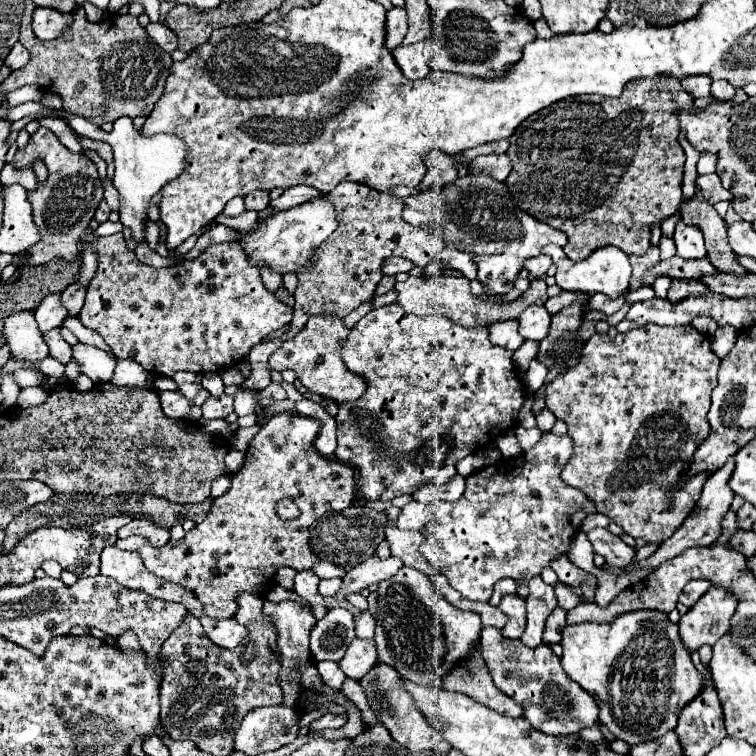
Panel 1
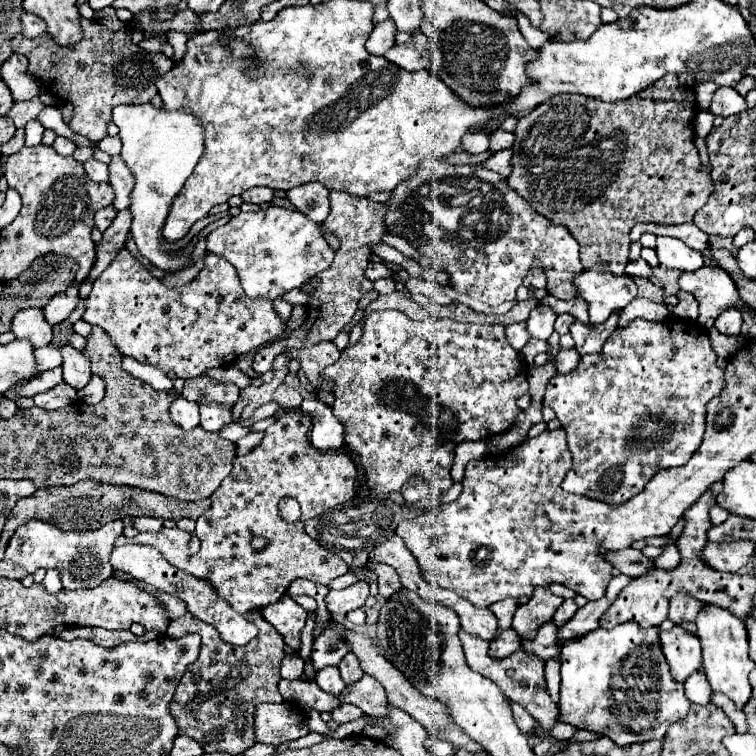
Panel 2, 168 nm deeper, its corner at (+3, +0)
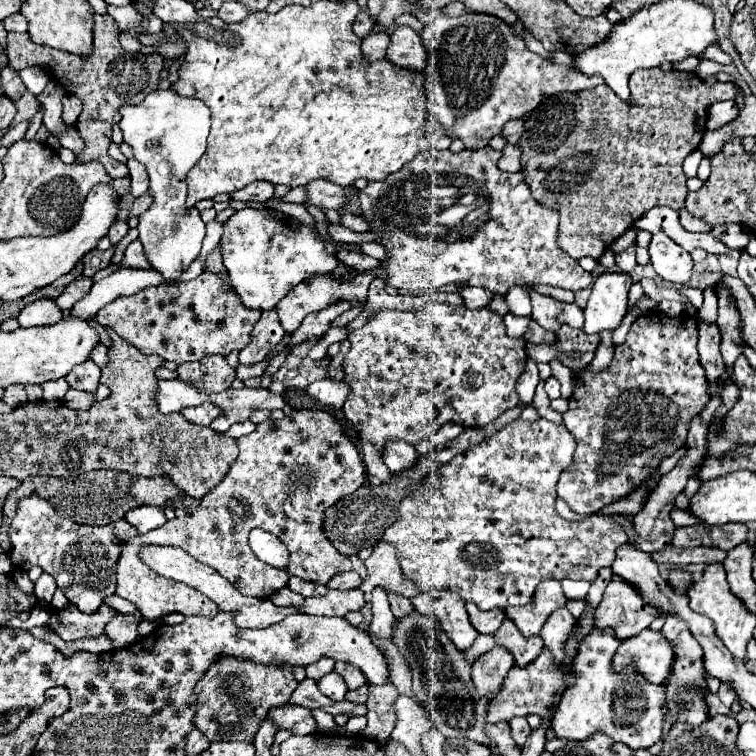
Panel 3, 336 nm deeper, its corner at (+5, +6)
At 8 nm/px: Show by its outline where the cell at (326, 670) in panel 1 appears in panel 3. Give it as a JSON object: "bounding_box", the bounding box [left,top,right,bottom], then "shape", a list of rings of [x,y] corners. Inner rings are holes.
{"bounding_box":[319,672,347,702],"shape":[[[335,672],[327,674],[325,678],[321,678],[319,690],[321,690],[321,694],[325,694],[327,698],[331,698],[333,702],[345,700],[345,694],[347,694],[347,686],[345,686],[343,678],[341,678],[339,674],[335,674]]]}

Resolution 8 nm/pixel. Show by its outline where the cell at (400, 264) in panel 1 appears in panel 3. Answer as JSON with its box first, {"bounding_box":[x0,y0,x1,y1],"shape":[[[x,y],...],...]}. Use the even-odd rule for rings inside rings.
{"bounding_box":[337,248,381,272],"shape":[[[339,248],[337,250],[337,260],[345,262],[347,266],[359,270],[359,272],[367,272],[367,270],[373,270],[373,268],[379,268],[381,262],[363,254],[363,252],[355,252],[355,250],[345,250],[345,248]]]}

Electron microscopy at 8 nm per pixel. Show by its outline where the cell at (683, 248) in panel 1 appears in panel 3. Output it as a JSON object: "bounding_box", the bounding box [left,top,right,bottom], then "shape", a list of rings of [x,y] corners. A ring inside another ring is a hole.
{"bounding_box":[649,232,693,284],"shape":[[[663,232],[653,234],[651,244],[649,244],[649,254],[651,254],[651,264],[655,272],[673,284],[685,284],[691,278],[691,268],[693,260],[687,250],[683,250],[679,244],[675,244],[669,236]]]}

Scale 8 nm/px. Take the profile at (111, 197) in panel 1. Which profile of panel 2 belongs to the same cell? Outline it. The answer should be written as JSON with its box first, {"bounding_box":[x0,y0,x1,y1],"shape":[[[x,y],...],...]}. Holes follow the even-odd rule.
{"bounding_box":[85,158,109,182],"shape":[[[89,158],[85,164],[85,172],[95,182],[109,182],[109,168],[103,162],[97,162],[95,158]]]}

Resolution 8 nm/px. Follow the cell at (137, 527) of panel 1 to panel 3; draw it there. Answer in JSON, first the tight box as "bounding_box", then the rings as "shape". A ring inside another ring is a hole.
{"bounding_box":[125,506,167,534],"shape":[[[139,506],[135,510],[129,510],[129,514],[125,514],[125,520],[133,524],[139,534],[147,534],[149,530],[155,530],[167,522],[163,508],[159,506]]]}

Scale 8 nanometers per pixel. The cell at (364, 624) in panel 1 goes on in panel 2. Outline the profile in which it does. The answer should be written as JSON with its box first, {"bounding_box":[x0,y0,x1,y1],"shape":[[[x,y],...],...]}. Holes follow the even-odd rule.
{"bounding_box":[337,674,387,716],"shape":[[[365,674],[359,682],[345,686],[337,698],[339,704],[355,704],[369,716],[387,716],[387,698],[383,686],[369,674]]]}

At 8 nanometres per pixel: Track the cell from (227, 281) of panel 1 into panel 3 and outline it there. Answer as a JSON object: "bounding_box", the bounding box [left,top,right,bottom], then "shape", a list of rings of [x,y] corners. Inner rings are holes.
{"bounding_box":[95,274,259,364],"shape":[[[201,274],[189,282],[163,282],[141,290],[135,296],[119,296],[101,308],[95,320],[113,328],[123,340],[133,342],[143,354],[157,354],[175,364],[201,360],[207,354],[227,356],[249,344],[259,310],[245,308],[237,294],[225,290],[227,278]]]}

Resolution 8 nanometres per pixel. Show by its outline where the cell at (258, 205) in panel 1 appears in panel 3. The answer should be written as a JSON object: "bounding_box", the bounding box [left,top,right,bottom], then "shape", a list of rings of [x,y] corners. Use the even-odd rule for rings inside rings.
{"bounding_box":[231,182,275,202],"shape":[[[253,182],[241,190],[231,192],[231,200],[253,200],[253,202],[265,202],[273,196],[275,186],[269,182]]]}

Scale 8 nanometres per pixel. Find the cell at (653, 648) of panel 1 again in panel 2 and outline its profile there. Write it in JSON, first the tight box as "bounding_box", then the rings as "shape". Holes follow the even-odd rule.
{"bounding_box":[561,622,691,746],"shape":[[[623,622],[611,630],[597,628],[579,638],[567,640],[561,650],[561,720],[609,736],[619,746],[635,742],[661,740],[667,728],[683,718],[691,700],[685,696],[683,682],[671,680],[671,668],[659,644],[661,628],[641,628],[635,622]]]}

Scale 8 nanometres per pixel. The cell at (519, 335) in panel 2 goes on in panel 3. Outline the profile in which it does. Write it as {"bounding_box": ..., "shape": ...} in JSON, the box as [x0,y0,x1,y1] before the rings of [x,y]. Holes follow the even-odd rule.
{"bounding_box":[505,314,531,338],"shape":[[[507,314],[505,316],[505,326],[507,326],[507,334],[509,338],[523,338],[523,332],[527,330],[531,318],[529,316],[515,316],[515,314]]]}

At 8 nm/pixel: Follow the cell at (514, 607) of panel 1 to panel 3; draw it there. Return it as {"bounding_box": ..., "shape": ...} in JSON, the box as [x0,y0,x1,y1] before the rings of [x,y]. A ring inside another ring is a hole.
{"bounding_box":[473,648,513,698],"shape":[[[493,648],[473,664],[473,684],[481,698],[495,698],[503,688],[507,672],[513,668],[513,656],[507,650]]]}

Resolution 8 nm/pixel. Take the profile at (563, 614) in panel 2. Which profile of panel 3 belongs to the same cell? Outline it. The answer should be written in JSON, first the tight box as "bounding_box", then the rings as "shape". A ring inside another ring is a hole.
{"bounding_box":[539,608,575,666],"shape":[[[561,608],[561,610],[555,610],[547,618],[545,626],[539,632],[539,636],[545,642],[545,648],[553,654],[553,664],[555,666],[561,666],[561,662],[563,662],[563,656],[565,656],[563,646],[565,646],[569,634],[571,634],[573,626],[575,626],[575,618],[569,614],[567,608]]]}

